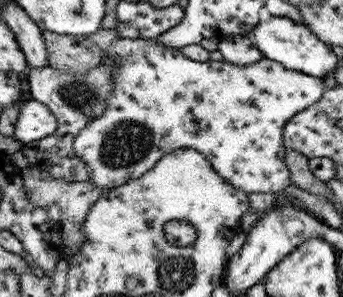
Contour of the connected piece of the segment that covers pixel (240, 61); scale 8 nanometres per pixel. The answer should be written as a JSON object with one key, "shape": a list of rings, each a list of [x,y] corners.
{"shape":[[[249,35],[222,38],[218,50],[224,60],[232,62],[233,65],[253,65],[265,58]]]}

